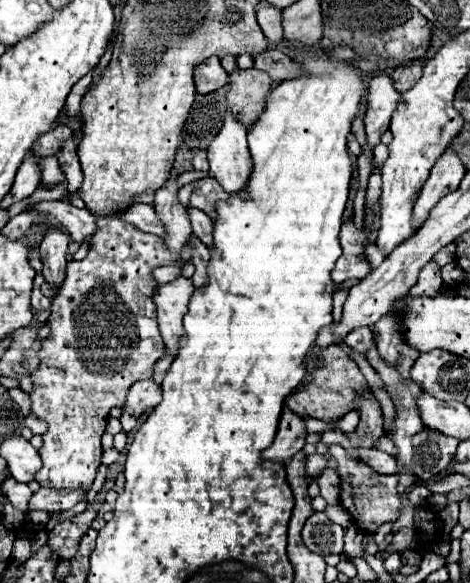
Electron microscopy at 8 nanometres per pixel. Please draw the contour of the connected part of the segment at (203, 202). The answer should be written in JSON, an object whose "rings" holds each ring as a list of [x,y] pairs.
{"rings":[[[203,177],[193,181],[193,193],[191,193],[191,207],[197,207],[201,211],[205,211],[211,219],[215,217],[215,209],[213,203],[217,199],[227,199],[227,193],[223,191],[223,187],[213,179],[213,177]]]}

